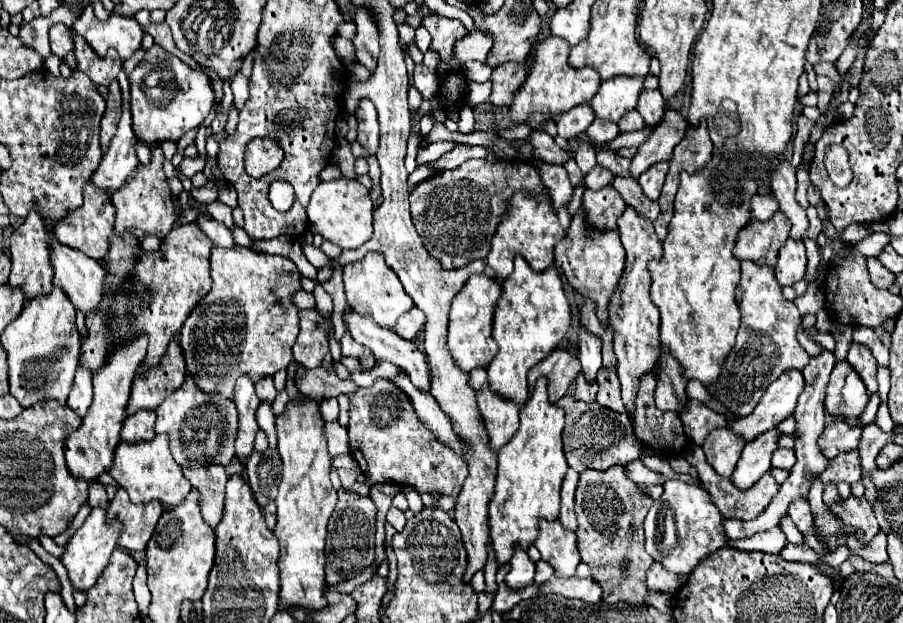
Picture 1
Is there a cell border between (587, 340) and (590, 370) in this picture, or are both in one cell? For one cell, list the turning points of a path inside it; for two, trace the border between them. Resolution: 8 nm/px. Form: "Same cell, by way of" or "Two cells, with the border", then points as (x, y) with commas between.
Same cell, by way of (593, 351)

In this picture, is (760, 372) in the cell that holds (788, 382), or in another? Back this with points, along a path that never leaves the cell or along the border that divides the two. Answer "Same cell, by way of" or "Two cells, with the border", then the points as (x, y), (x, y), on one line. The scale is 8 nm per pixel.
Two cells, with the border (733, 420), (751, 415), (757, 408), (757, 405), (760, 404), (769, 385), (776, 381), (783, 373), (790, 372), (793, 369), (801, 371)

